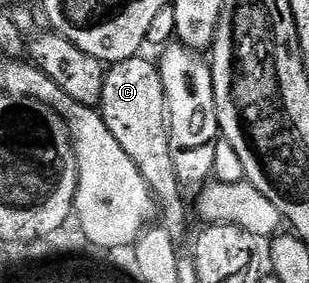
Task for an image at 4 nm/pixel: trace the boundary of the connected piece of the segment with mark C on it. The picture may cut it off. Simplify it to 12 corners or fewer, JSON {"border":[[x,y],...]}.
{"border":[[146,56],[114,62],[97,106],[157,202],[187,237],[169,151],[165,87]]}

